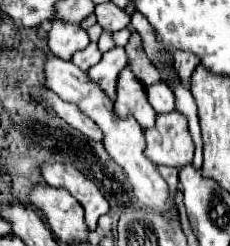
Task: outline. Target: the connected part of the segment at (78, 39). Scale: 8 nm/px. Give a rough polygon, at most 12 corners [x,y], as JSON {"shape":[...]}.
{"shape":[[52,21],[48,47],[70,59],[90,43],[74,23]]}

